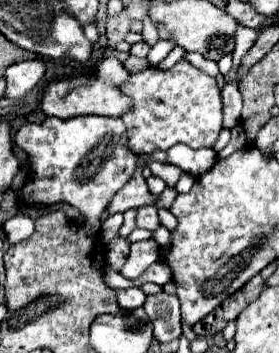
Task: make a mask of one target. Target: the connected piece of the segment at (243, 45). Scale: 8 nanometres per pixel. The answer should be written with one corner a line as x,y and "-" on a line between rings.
243,25
237,27
237,33
235,33
235,43
237,43
237,45
235,45
235,51
232,53
233,65
231,71
224,76
226,81
235,78
241,59
245,57
245,53
249,51
249,47
257,41
257,37
259,37
259,31
255,31
255,29
247,29
247,27
243,27

